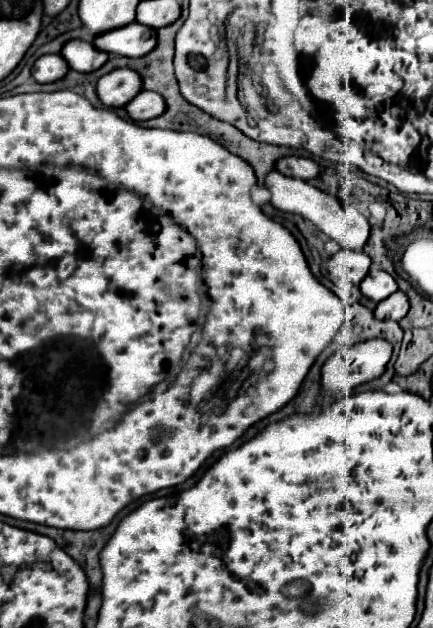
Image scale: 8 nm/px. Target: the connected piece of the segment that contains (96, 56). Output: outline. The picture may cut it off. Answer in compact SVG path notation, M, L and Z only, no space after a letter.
M78 38L68 40L62 46L60 54L68 62L68 66L76 72L94 72L108 60L106 52L100 52L94 44L78 40Z

